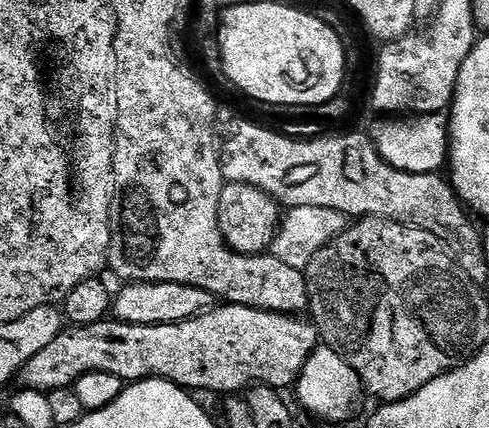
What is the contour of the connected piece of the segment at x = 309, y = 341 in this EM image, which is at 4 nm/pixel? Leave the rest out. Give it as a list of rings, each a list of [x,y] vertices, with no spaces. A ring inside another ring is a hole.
[[[227,303],[217,304],[215,307],[206,310],[202,315],[198,315],[194,319],[186,319],[182,323],[170,323],[169,325],[131,325],[130,323],[122,323],[115,319],[105,319],[94,323],[93,325],[78,325],[75,327],[65,328],[63,333],[58,335],[58,339],[52,340],[43,351],[38,351],[38,355],[34,355],[34,359],[30,359],[30,363],[26,363],[24,368],[20,370],[18,377],[25,389],[37,389],[40,393],[50,394],[56,389],[71,389],[75,386],[84,375],[90,372],[105,372],[108,375],[117,376],[123,383],[135,383],[137,381],[149,381],[151,377],[162,377],[164,380],[180,386],[181,389],[189,391],[197,391],[196,389],[205,389],[208,393],[220,393],[219,395],[240,395],[249,387],[257,385],[265,385],[277,391],[285,391],[284,389],[292,389],[297,384],[300,372],[306,366],[307,360],[318,348],[318,342],[321,340],[320,330],[316,328],[311,320],[305,319],[300,315],[290,313],[275,313],[274,311],[262,311],[254,307],[246,307],[245,305],[229,305]]]

